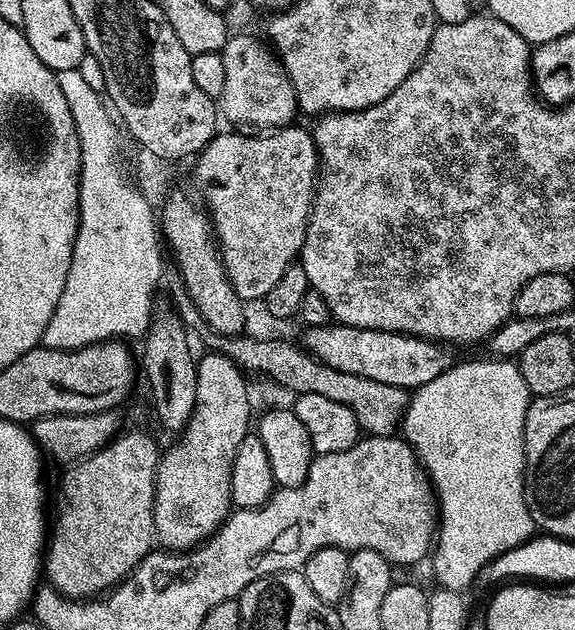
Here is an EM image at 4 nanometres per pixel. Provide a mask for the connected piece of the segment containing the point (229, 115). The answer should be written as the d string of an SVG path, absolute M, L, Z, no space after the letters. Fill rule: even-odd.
M251 33L231 35L220 56L225 69L224 92L218 99L223 116L239 134L259 135L275 129L282 129L295 121L298 114L298 101L295 89L287 78L286 69L278 60L269 45L263 44Z

